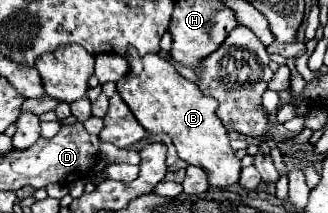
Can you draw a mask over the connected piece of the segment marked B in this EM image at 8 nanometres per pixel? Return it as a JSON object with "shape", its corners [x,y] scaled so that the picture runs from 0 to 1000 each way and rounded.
{"shape":[[[399,216],[387,235],[393,338],[357,385],[357,441],[399,507],[424,582],[454,629],[509,629],[552,751],[607,779],[631,808],[643,873],[710,873],[729,845],[735,761],[698,685],[698,629],[674,563],[655,545],[662,479],[625,451],[588,385],[564,376],[515,291],[479,254],[424,263]]]}

